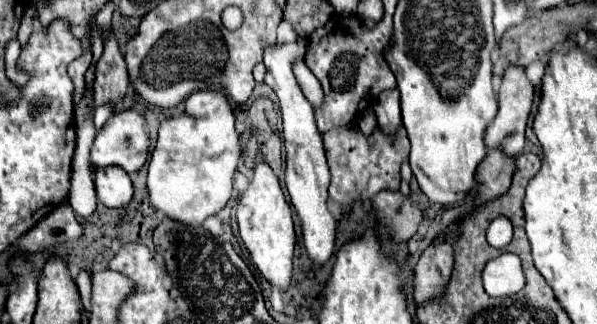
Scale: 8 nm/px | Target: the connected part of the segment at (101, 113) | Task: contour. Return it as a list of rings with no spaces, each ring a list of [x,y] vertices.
[[[112,104],[96,106],[96,110],[94,110],[94,124],[96,124],[96,128],[102,128],[104,122],[110,118],[110,114],[112,114]]]

